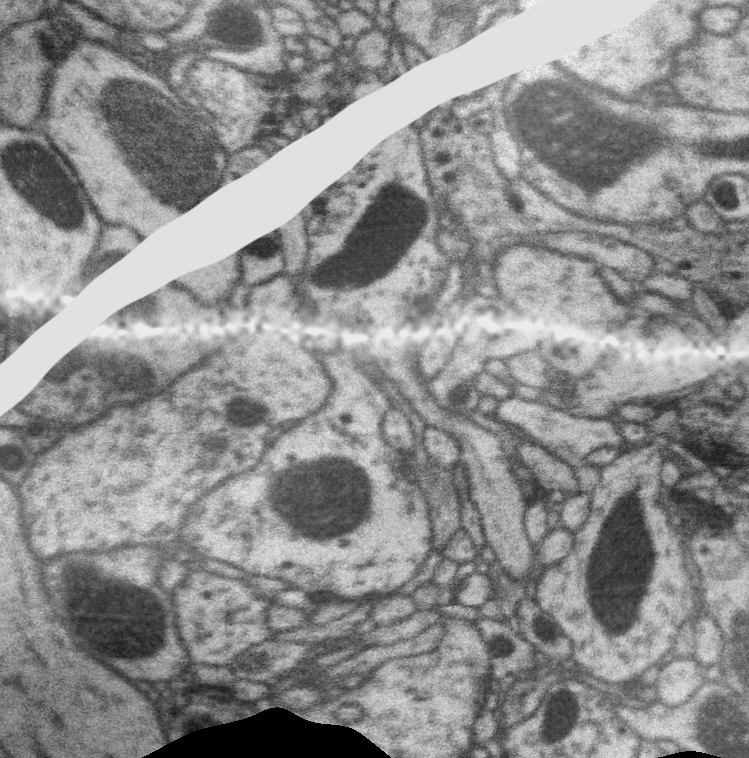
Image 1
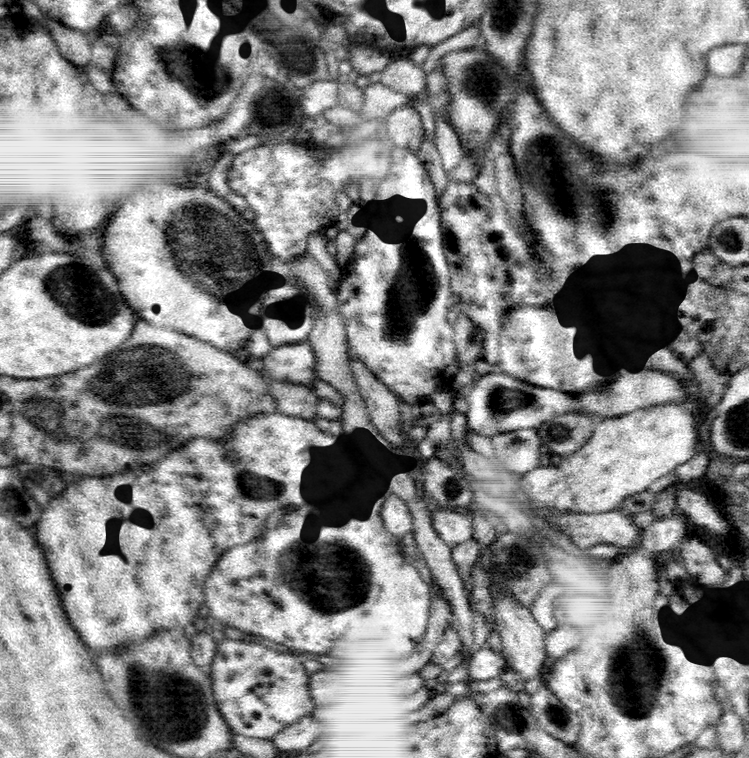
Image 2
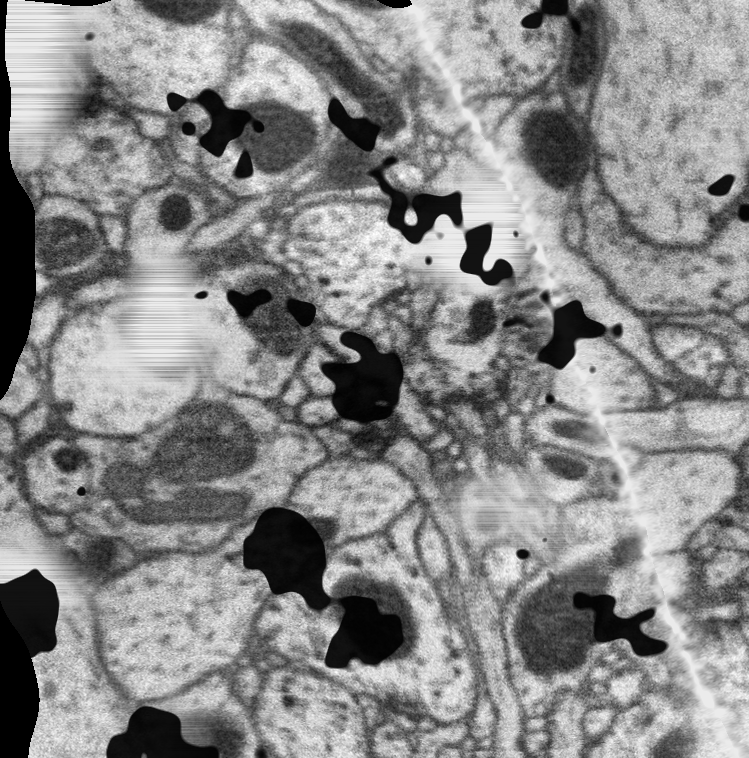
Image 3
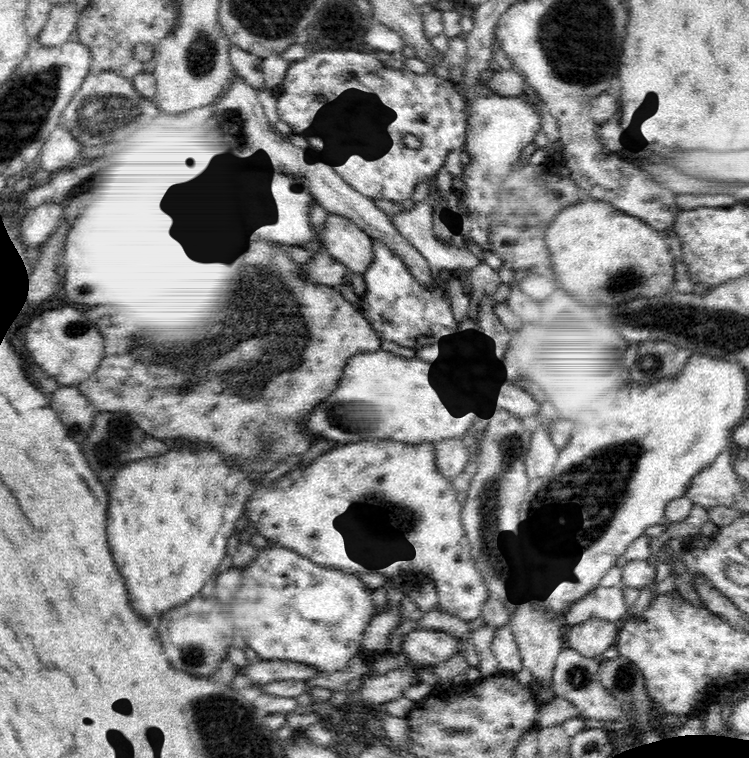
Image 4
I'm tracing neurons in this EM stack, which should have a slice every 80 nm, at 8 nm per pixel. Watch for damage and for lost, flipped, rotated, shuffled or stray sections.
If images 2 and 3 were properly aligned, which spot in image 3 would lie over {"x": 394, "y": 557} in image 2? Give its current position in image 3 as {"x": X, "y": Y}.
{"x": 435, "y": 598}

